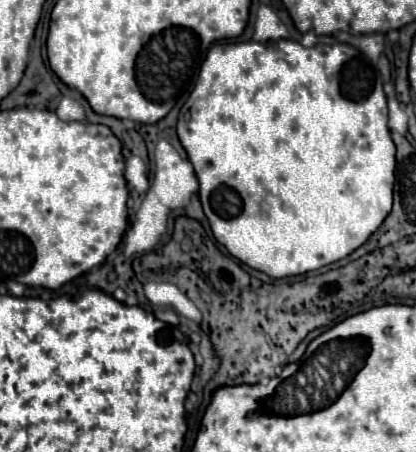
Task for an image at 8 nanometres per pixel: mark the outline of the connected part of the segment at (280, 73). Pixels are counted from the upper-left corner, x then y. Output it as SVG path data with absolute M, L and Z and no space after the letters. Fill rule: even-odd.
M272 40L272 42L238 42L238 44L214 44L202 64L200 78L182 106L178 116L178 138L192 162L200 182L200 202L210 222L214 238L226 246L226 250L248 264L254 270L266 272L272 278L284 278L318 270L336 260L346 258L358 246L362 246L370 234L384 222L392 208L394 168L396 168L396 146L388 130L388 108L382 80L372 70L368 58L354 46L348 44L320 44L304 48L294 40Z

